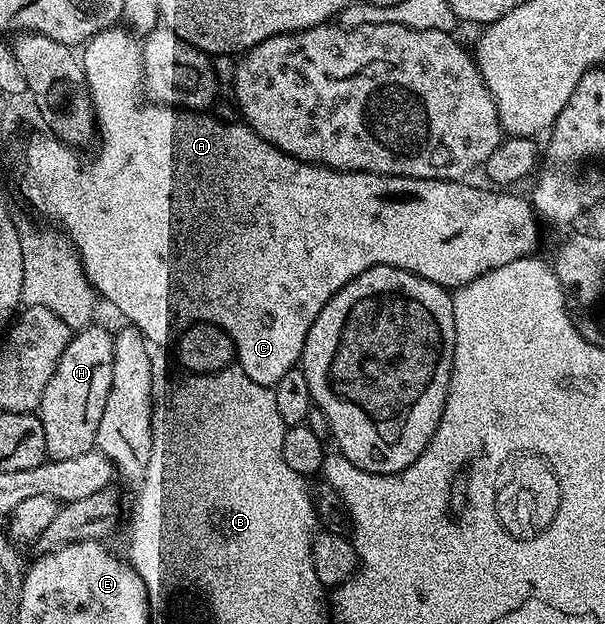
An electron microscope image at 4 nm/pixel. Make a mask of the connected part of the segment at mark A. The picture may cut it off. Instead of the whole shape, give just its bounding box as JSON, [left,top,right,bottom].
[21,26,542,355]

